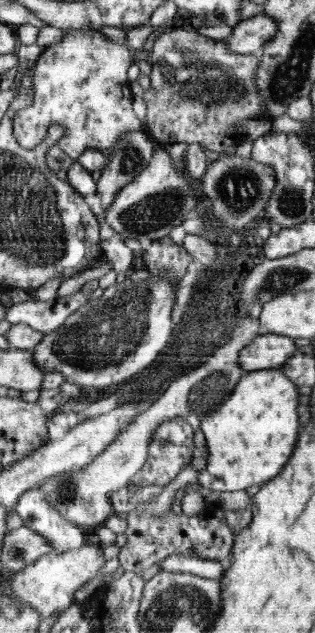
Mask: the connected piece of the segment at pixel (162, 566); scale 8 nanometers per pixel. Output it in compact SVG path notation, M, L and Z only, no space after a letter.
M173 554L166 556L159 564L159 571L173 571L175 573L191 573L198 577L220 580L223 576L225 562L201 559L195 556Z

